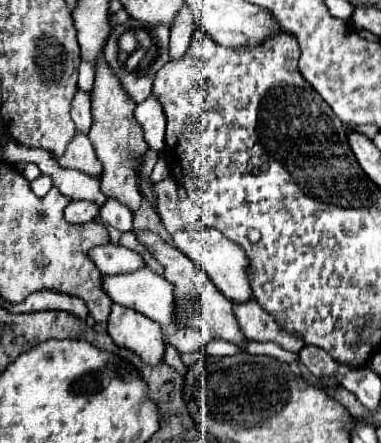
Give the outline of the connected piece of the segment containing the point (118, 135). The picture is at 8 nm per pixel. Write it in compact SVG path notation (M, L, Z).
M105 58L99 60L99 66L95 68L95 90L91 100L93 110L93 126L89 132L89 140L95 146L95 152L103 164L103 176L101 176L101 190L107 198L115 198L123 202L133 212L141 206L141 192L137 190L137 168L141 166L143 154L147 152L147 144L143 142L143 132L139 122L133 116L135 104L127 94L123 94L123 88L119 86L119 80L115 80L115 74L111 74L111 68L107 66Z

